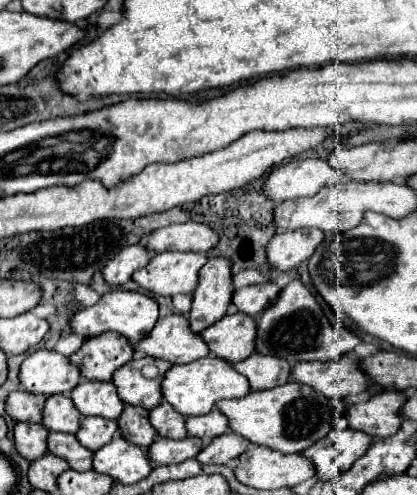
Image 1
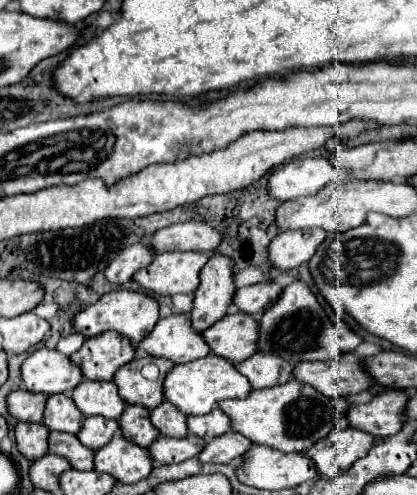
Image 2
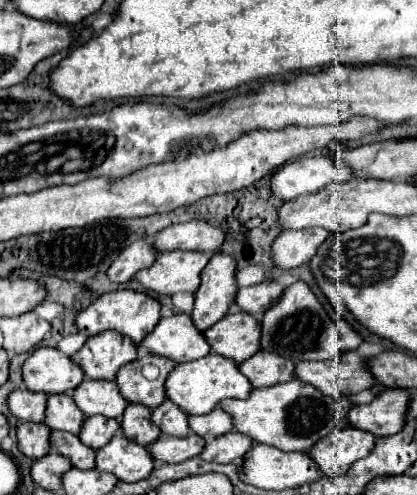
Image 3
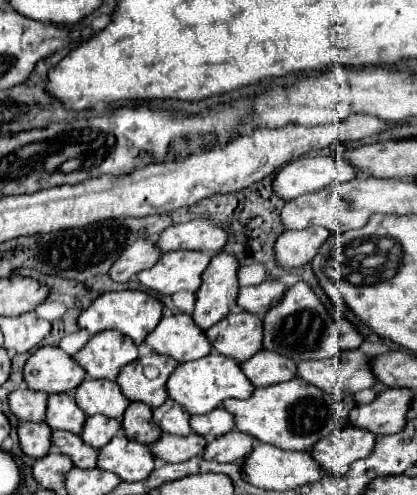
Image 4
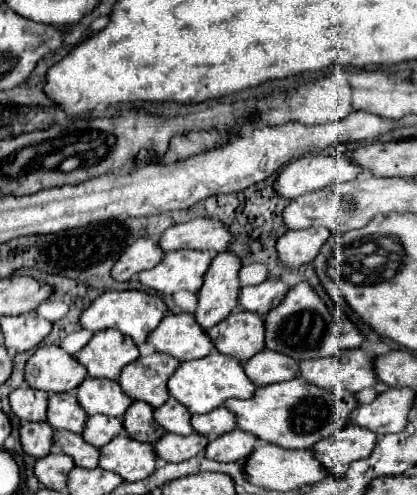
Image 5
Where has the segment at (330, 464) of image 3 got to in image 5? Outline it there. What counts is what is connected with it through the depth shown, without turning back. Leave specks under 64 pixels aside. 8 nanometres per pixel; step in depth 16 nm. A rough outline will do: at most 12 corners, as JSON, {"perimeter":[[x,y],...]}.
{"perimeter":[[348,424],[312,452],[324,470],[344,474],[368,456],[374,432]]}

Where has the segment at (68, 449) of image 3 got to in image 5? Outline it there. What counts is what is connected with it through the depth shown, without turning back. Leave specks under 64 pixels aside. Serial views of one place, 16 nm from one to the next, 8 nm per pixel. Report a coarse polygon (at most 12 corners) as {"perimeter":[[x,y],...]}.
{"perimeter":[[56,432],[54,450],[80,468],[98,466],[98,448],[80,434]]}

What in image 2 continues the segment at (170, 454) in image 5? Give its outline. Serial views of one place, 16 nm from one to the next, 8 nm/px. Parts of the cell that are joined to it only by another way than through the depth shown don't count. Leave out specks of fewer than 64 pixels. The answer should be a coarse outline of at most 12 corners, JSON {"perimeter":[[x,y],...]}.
{"perimeter":[[158,436],[148,448],[154,462],[178,464],[198,456],[198,436]]}

